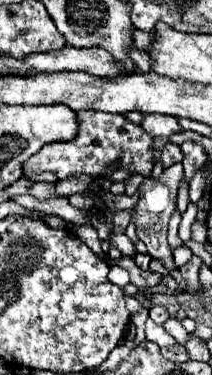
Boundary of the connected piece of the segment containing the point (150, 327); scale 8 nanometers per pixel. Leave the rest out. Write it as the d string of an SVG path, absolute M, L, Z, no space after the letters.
M151 318L145 322L145 334L147 334L147 340L155 342L155 344L161 346L161 348L163 348L163 346L176 344L176 340L173 340L173 337L163 330L163 326L155 324Z

